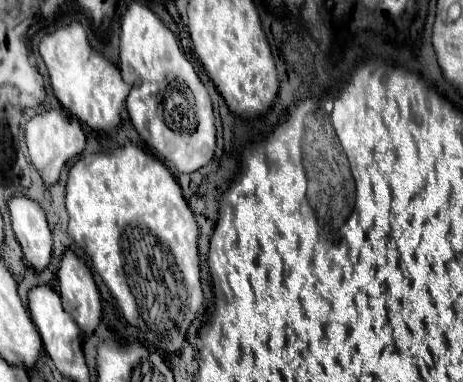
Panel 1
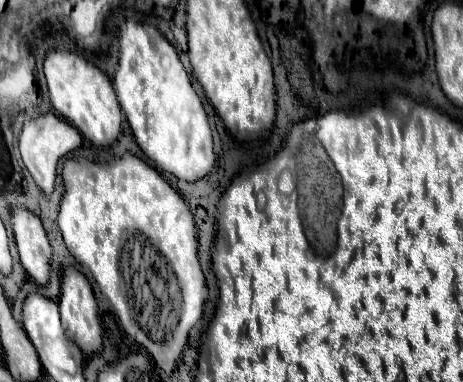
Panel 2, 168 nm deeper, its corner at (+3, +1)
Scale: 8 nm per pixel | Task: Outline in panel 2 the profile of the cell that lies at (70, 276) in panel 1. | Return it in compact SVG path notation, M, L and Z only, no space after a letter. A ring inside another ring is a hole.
M67 268L61 276L61 322L65 334L89 356L101 346L101 326L97 322L97 302L87 276Z

